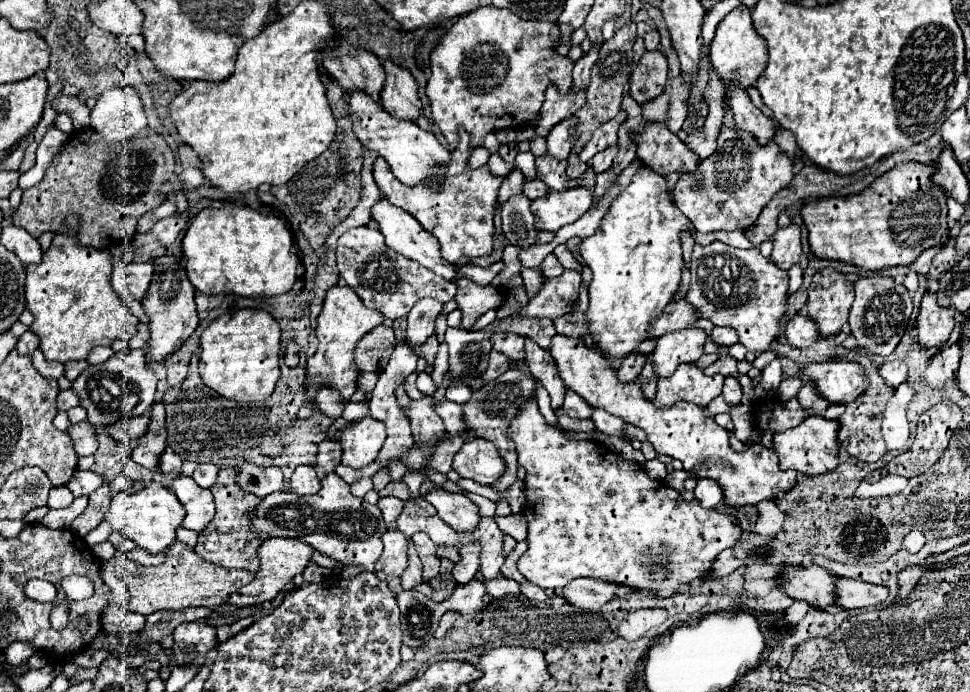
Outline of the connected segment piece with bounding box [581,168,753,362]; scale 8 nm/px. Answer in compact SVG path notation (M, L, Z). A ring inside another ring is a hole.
M641 168L629 186L613 200L609 216L601 222L601 228L581 244L581 256L593 272L589 286L589 310L591 336L597 348L605 352L609 360L623 360L641 342L649 324L671 302L681 282L683 254L681 234L689 232L701 246L711 242L725 242L735 248L753 248L741 230L737 232L709 232L701 234L689 228L689 220L673 204L669 186L663 176L653 176L649 168Z

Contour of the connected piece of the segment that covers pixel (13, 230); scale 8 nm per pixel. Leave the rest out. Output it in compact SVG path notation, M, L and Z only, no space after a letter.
M17 226L3 228L1 244L7 250L15 252L23 264L41 262L41 258L43 258L43 250L41 250L39 242L27 230L23 230L23 228L17 228Z

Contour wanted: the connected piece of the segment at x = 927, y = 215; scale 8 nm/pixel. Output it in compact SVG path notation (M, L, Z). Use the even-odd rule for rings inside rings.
M901 162L859 194L805 204L801 216L809 230L811 252L817 258L841 260L863 270L913 264L923 250L939 246L949 232L947 196L931 182L933 172L935 168L927 164Z

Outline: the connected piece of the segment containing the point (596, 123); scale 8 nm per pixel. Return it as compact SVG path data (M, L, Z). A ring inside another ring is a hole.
M629 22L623 28L619 28L615 32L615 36L611 40L607 40L601 50L599 50L599 58L591 70L591 84L587 88L587 104L575 114L581 120L581 126L577 128L581 134L583 132L595 132L601 124L613 120L619 112L621 100L623 100L623 90L625 90L625 82L629 78L631 72L631 62L633 62L633 42L637 38L635 32L635 24Z

